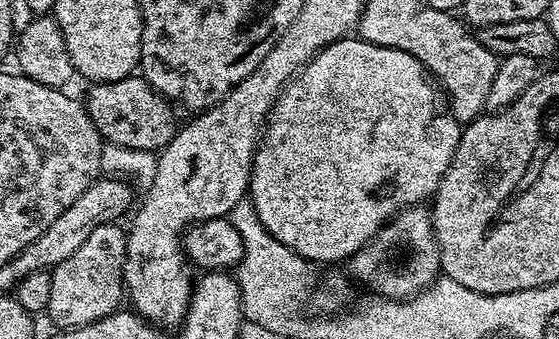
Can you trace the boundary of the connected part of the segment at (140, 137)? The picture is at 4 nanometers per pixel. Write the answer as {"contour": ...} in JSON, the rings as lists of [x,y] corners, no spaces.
{"contour":[[[142,76],[92,85],[86,93],[85,105],[104,143],[120,145],[121,148],[158,152],[177,129],[172,103],[158,94]]]}

